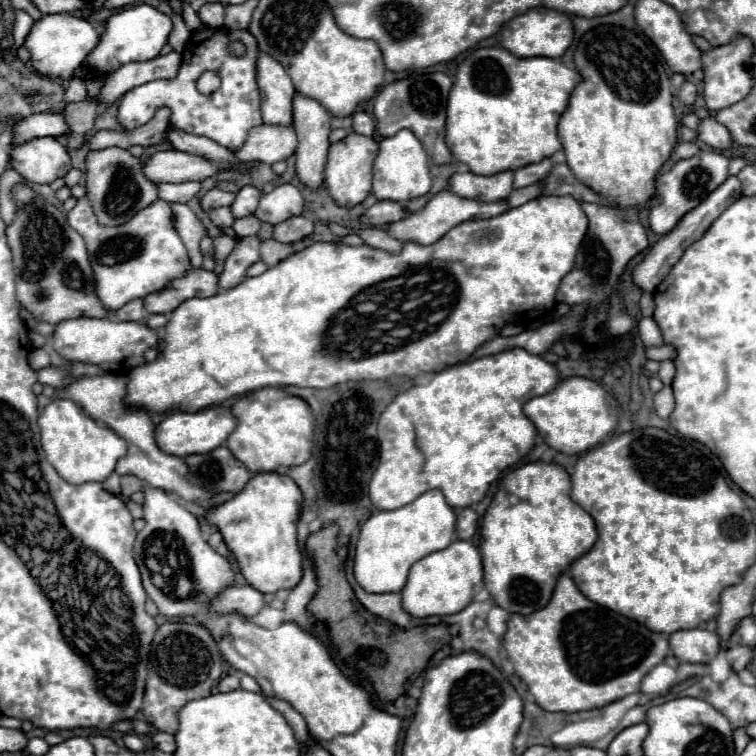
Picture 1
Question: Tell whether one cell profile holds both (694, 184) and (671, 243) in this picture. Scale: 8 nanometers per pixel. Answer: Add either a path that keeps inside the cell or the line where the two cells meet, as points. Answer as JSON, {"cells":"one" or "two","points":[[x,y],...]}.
{"cells":"two","points":[[661,237],[675,230],[680,220],[690,210],[695,210],[696,206],[699,206],[700,202],[703,202],[718,186],[721,186],[729,176]]}

